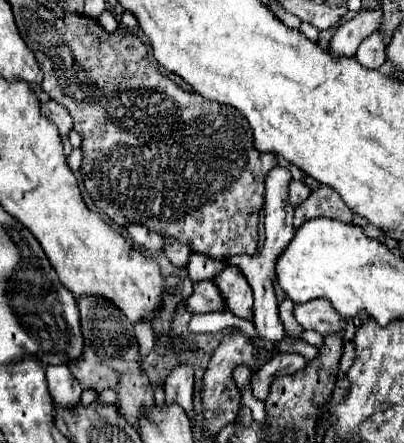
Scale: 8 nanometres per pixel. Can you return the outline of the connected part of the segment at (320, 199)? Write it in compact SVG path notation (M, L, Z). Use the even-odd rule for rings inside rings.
M319 187L301 205L295 207L295 227L301 227L305 221L317 217L353 223L353 213L331 187Z

